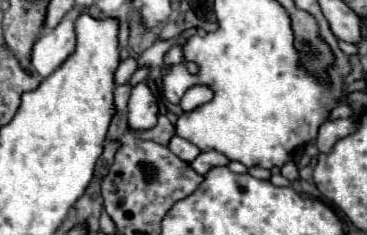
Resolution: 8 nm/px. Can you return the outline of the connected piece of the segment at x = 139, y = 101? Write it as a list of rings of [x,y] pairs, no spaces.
[[[147,83],[135,85],[129,99],[129,129],[145,131],[155,127],[157,113],[159,113],[157,101]]]

